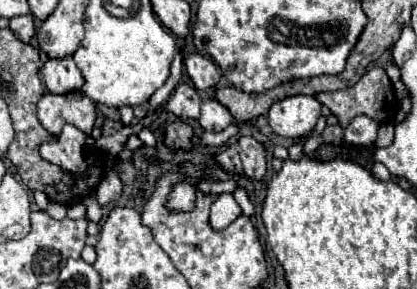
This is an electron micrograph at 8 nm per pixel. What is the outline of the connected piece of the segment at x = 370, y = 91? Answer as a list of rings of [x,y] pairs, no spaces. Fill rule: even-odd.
[[[373,67],[353,87],[347,87],[343,91],[319,93],[315,97],[339,117],[341,127],[347,127],[349,121],[357,115],[369,115],[379,123],[389,123],[393,119],[387,117],[389,89],[391,81],[387,79],[385,69]]]

